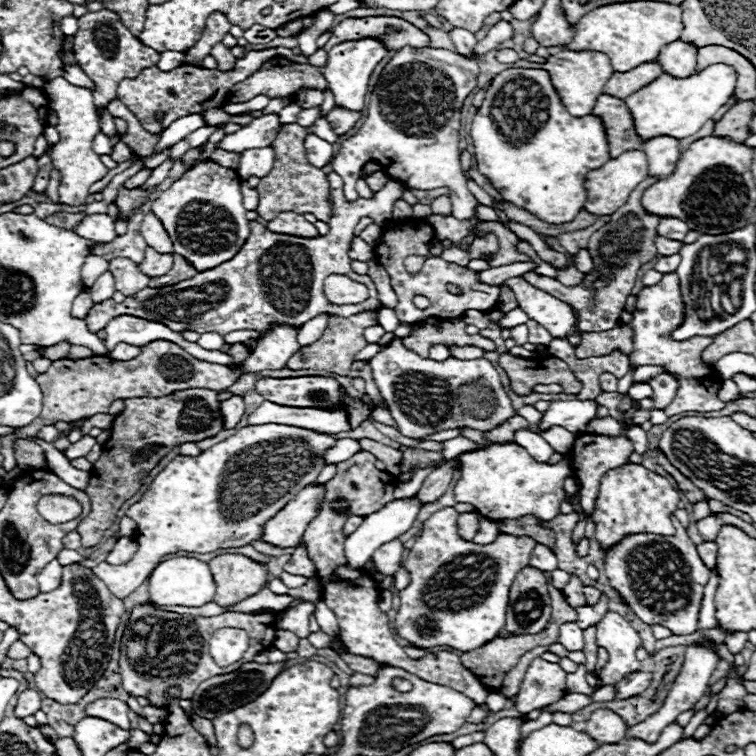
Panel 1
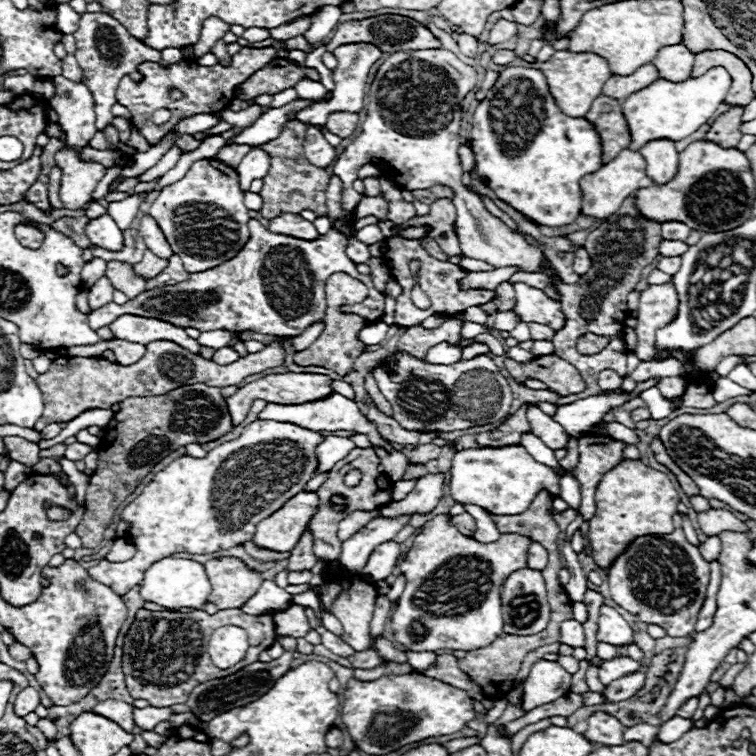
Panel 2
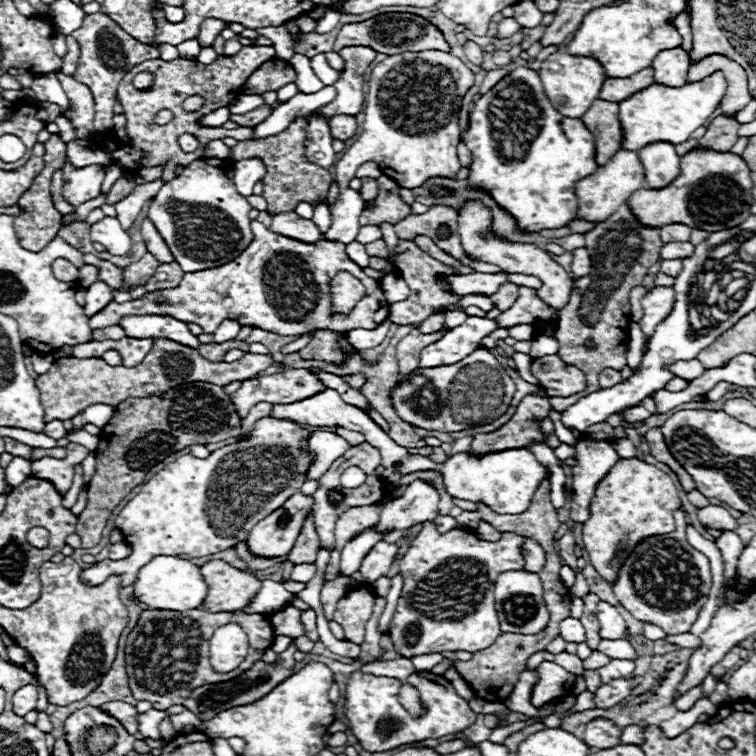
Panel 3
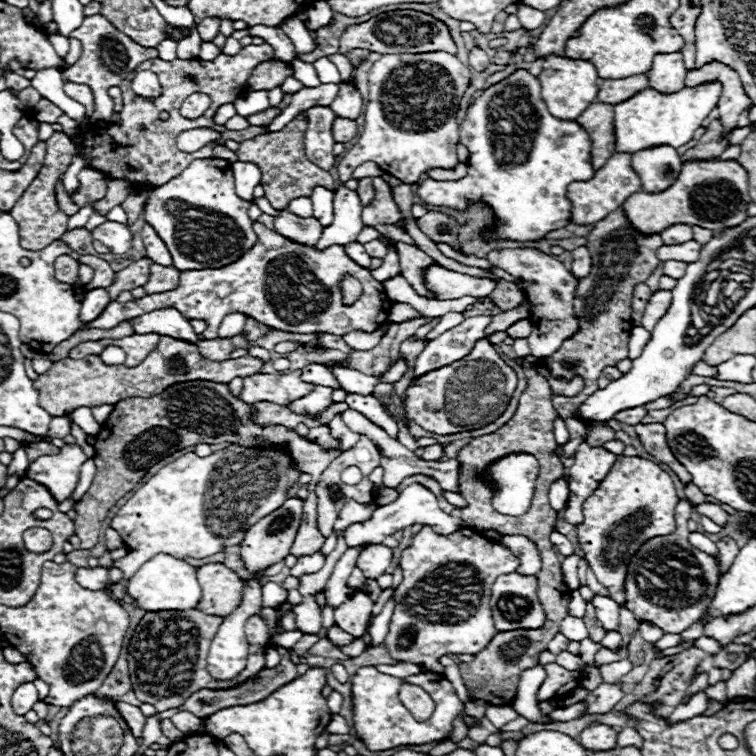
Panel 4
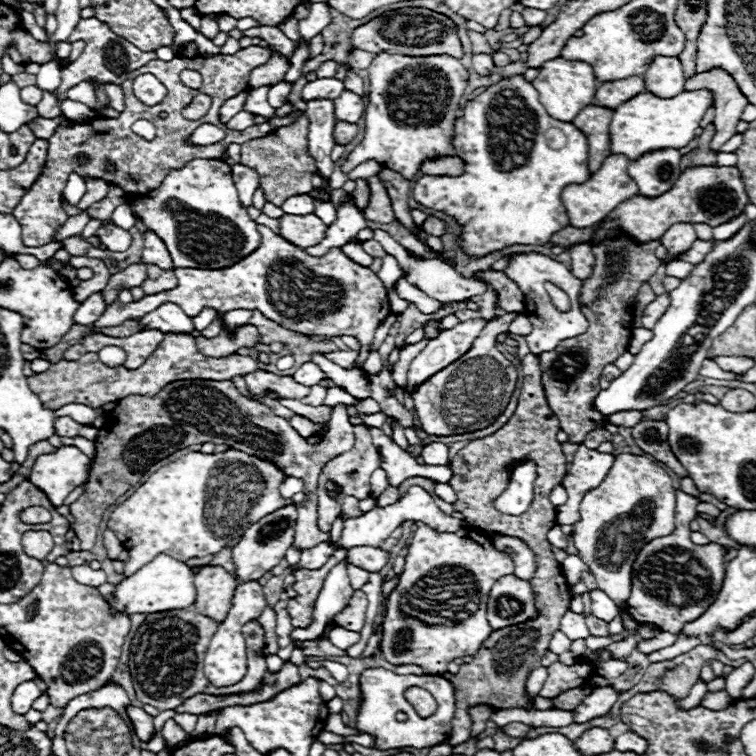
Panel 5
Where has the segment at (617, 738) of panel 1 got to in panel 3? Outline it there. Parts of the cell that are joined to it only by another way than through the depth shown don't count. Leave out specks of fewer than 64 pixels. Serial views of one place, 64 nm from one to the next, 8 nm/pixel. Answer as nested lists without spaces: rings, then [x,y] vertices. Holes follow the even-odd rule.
[[[596,718],[586,724],[586,730],[582,734],[582,742],[588,742],[588,746],[592,746],[594,750],[600,750],[600,748],[604,750],[604,748],[618,746],[620,734],[622,734],[622,728],[618,728],[610,720]]]

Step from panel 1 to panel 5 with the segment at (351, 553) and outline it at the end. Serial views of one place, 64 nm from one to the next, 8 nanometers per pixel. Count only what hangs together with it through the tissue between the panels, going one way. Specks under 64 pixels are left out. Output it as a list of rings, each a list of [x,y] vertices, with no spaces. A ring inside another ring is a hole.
[[[346,562],[338,564],[330,570],[324,580],[324,586],[316,598],[312,624],[308,628],[296,628],[292,632],[294,640],[324,640],[324,630],[334,626],[334,616],[348,606],[352,598],[352,586],[346,574]]]

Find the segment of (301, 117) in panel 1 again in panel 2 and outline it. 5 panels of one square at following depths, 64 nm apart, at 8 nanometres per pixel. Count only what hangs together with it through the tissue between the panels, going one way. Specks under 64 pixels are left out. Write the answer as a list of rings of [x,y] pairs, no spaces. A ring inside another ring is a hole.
[[[344,44],[332,52],[338,58],[338,68],[334,70],[334,96],[328,102],[320,102],[314,108],[306,108],[296,114],[298,120],[309,125],[325,125],[328,114],[332,112],[352,112],[358,114],[364,108],[364,88],[368,70],[382,56],[382,52],[372,44]]]

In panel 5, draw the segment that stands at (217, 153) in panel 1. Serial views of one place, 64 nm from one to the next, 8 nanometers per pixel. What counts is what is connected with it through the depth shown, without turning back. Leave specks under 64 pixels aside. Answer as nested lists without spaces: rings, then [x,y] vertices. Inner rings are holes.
[[[300,116],[290,126],[272,130],[272,134],[264,138],[242,144],[240,164],[252,166],[260,174],[260,188],[264,192],[264,200],[272,202],[274,206],[280,206],[290,196],[308,194],[312,190],[310,178],[316,170],[314,158],[308,154],[308,118]]]

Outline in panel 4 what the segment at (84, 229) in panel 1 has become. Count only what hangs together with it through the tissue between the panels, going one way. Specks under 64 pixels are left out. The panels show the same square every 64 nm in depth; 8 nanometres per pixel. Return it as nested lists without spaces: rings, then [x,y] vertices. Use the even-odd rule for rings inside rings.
[[[106,220],[96,230],[92,230],[92,238],[100,240],[104,246],[110,248],[112,254],[124,254],[132,248],[132,234],[128,226]]]

